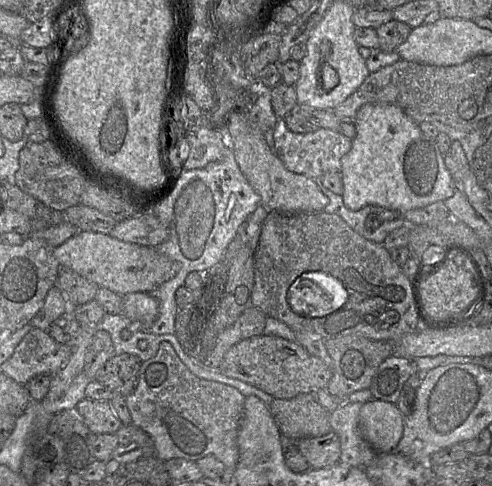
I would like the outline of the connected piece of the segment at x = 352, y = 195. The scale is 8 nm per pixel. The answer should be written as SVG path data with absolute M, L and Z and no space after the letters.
M365 104L356 114L356 136L350 151L341 159L340 175L343 181L344 205L351 211L374 205L406 212L423 208L429 204L445 201L453 196L457 182L444 163L444 155L435 140L426 137L419 124L412 120L403 109L392 104Z

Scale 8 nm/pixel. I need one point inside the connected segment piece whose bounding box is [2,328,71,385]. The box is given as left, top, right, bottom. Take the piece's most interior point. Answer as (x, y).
(38, 353)

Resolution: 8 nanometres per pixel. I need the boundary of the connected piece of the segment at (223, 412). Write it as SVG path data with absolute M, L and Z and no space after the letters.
M165 341L160 343L153 358L142 363L137 388L126 397L132 424L150 436L159 460L196 462L213 455L226 468L235 468L239 460L237 436L244 401L245 396L236 388L192 374Z

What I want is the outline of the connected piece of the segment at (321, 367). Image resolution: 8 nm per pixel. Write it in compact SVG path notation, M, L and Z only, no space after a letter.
M259 335L244 339L224 355L219 371L227 377L241 380L277 399L290 399L301 393L326 388L331 370L317 357L310 355L296 341Z

